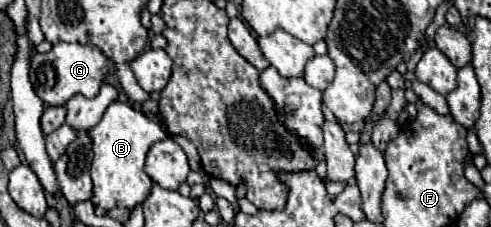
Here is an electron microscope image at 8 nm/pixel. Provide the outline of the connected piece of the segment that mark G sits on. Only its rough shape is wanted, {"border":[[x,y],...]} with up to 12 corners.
{"border":[[59,43],[31,57],[29,79],[49,107],[97,95],[109,61]]}

